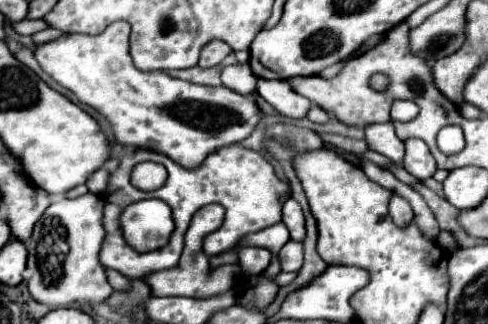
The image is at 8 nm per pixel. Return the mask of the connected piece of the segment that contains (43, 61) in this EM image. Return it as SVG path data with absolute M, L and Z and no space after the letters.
M113 22L105 32L97 36L65 34L55 42L35 48L35 58L41 68L63 88L71 90L79 102L101 112L113 128L115 138L121 144L133 144L163 152L185 168L195 168L213 150L245 140L259 122L259 106L251 94L243 96L227 86L201 86L167 76L165 72L141 72L133 66L129 56L129 26L127 22Z

